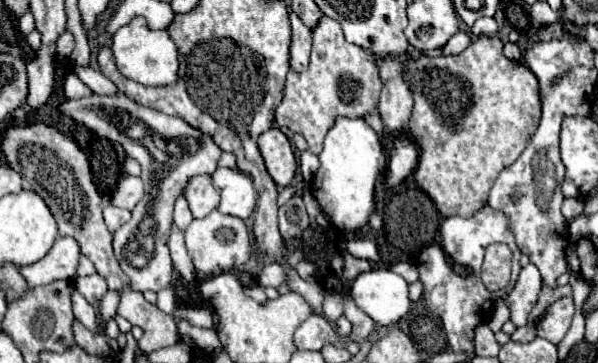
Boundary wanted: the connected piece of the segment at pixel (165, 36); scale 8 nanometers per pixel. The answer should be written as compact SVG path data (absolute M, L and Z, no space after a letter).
M143 16L131 18L129 24L115 32L111 50L119 72L143 86L173 86L179 82L179 50L175 40L165 28L151 30Z

